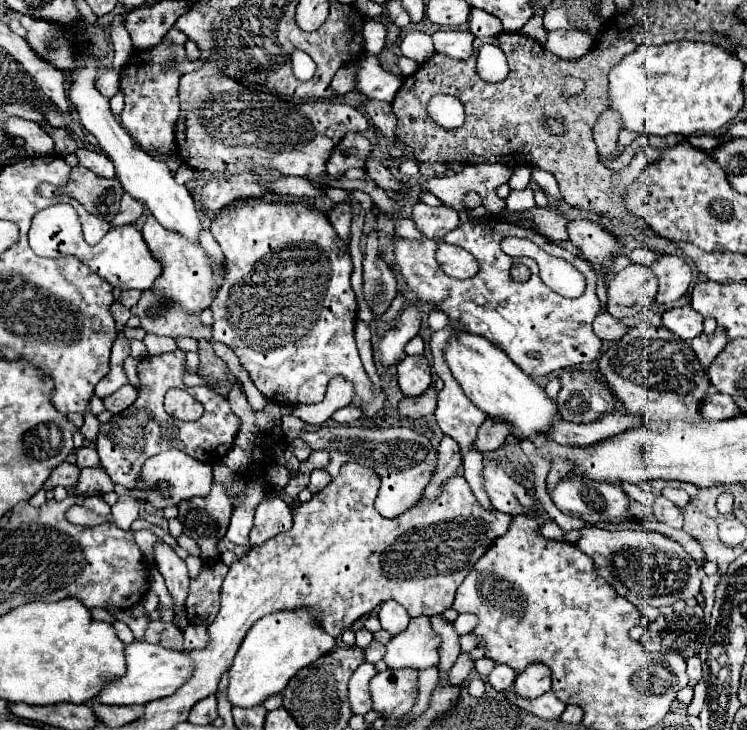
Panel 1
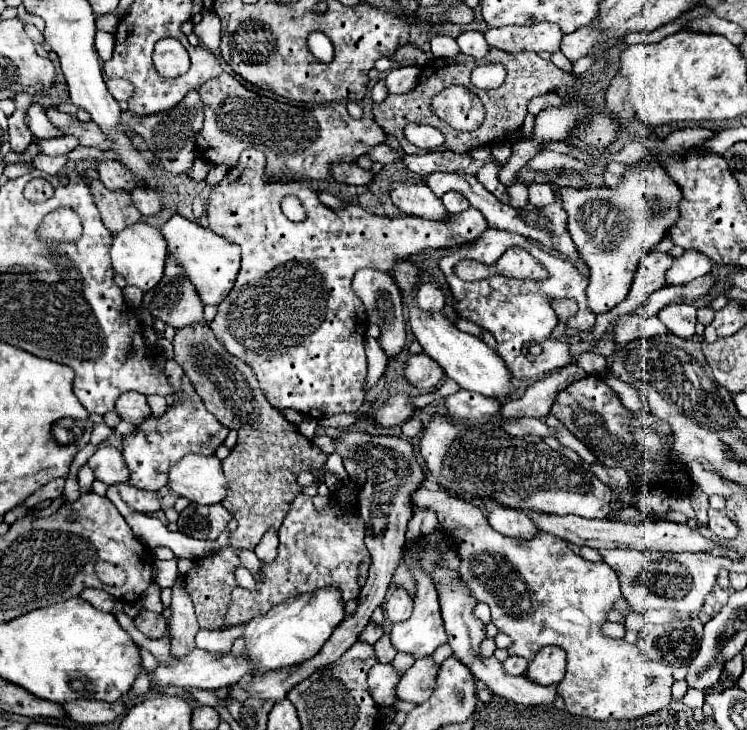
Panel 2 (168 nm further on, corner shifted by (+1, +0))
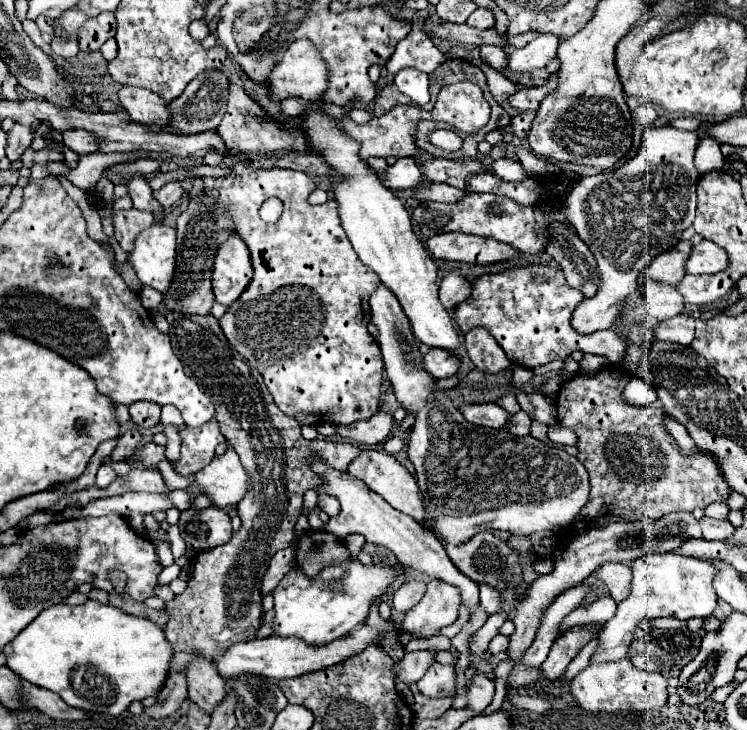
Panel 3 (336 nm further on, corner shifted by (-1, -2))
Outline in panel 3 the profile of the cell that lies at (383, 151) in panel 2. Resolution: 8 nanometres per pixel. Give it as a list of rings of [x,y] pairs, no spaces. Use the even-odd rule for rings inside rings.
[[[436,158],[422,164],[422,172],[428,176],[430,182],[446,182],[460,190],[466,190],[466,178],[478,170],[482,170],[482,164],[470,160]]]

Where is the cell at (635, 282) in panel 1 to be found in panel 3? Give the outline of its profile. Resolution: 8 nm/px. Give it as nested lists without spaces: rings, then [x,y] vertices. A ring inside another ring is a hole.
[[[680,240],[672,250],[656,256],[652,264],[648,266],[648,274],[654,280],[666,282],[666,284],[678,284],[686,276],[686,260],[690,258],[692,252],[692,242],[690,240]]]

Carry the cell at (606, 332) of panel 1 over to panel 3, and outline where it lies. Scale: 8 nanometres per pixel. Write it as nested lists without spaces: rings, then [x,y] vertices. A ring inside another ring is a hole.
[[[678,314],[674,318],[668,318],[656,326],[658,340],[670,340],[680,342],[688,346],[694,336],[694,314]]]

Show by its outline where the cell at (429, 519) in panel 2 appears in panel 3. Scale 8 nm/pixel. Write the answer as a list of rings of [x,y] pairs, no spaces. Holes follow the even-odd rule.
[[[430,580],[424,598],[406,612],[404,628],[414,638],[430,638],[458,618],[460,590],[442,580]]]

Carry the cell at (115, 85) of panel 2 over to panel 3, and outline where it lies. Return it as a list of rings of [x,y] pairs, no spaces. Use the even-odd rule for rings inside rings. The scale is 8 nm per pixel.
[[[122,86],[118,96],[120,96],[122,108],[138,124],[166,128],[172,122],[172,114],[168,110],[168,102],[164,98],[156,96],[156,92],[148,92],[144,88]]]

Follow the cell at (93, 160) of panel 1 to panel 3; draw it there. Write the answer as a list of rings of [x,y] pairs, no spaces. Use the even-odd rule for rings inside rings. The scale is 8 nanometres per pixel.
[[[134,176],[134,178],[128,182],[128,194],[130,194],[132,202],[134,202],[134,208],[152,212],[156,220],[164,220],[166,210],[156,202],[156,198],[154,198],[154,194],[152,194],[152,188],[148,186],[148,182],[146,182],[142,176]]]

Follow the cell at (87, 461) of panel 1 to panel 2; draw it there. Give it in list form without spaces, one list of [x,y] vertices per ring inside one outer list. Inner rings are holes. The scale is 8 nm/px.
[[[100,446],[88,460],[88,466],[94,470],[94,478],[104,484],[126,484],[128,470],[122,466],[120,450],[114,446]]]

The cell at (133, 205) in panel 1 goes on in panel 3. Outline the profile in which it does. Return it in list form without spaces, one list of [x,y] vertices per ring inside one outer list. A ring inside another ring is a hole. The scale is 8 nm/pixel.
[[[170,182],[170,184],[166,184],[166,186],[162,186],[160,190],[154,192],[156,200],[158,200],[166,210],[168,210],[172,204],[176,204],[176,202],[182,198],[182,194],[184,194],[182,182]]]

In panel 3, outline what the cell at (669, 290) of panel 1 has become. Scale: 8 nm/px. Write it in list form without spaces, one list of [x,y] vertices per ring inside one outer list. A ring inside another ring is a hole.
[[[702,240],[694,246],[688,258],[688,274],[716,274],[728,268],[728,252],[710,240]]]

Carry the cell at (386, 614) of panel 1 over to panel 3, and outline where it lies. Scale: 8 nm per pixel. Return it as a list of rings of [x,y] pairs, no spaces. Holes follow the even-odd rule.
[[[412,580],[412,582],[402,584],[396,590],[396,594],[394,594],[394,608],[398,612],[408,612],[414,604],[420,602],[420,598],[424,596],[424,592],[426,592],[426,584],[424,582]]]

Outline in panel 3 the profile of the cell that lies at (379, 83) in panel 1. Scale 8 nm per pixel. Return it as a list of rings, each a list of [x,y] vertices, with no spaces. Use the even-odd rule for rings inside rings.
[[[404,68],[394,76],[396,86],[402,94],[410,96],[418,106],[424,106],[430,102],[428,94],[428,74],[416,68]]]

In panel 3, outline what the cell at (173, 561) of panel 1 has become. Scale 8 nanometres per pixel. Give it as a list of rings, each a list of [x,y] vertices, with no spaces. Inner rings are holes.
[[[192,654],[186,678],[190,700],[196,702],[206,714],[212,714],[226,696],[226,680],[216,672],[212,662],[202,660],[198,654]]]

